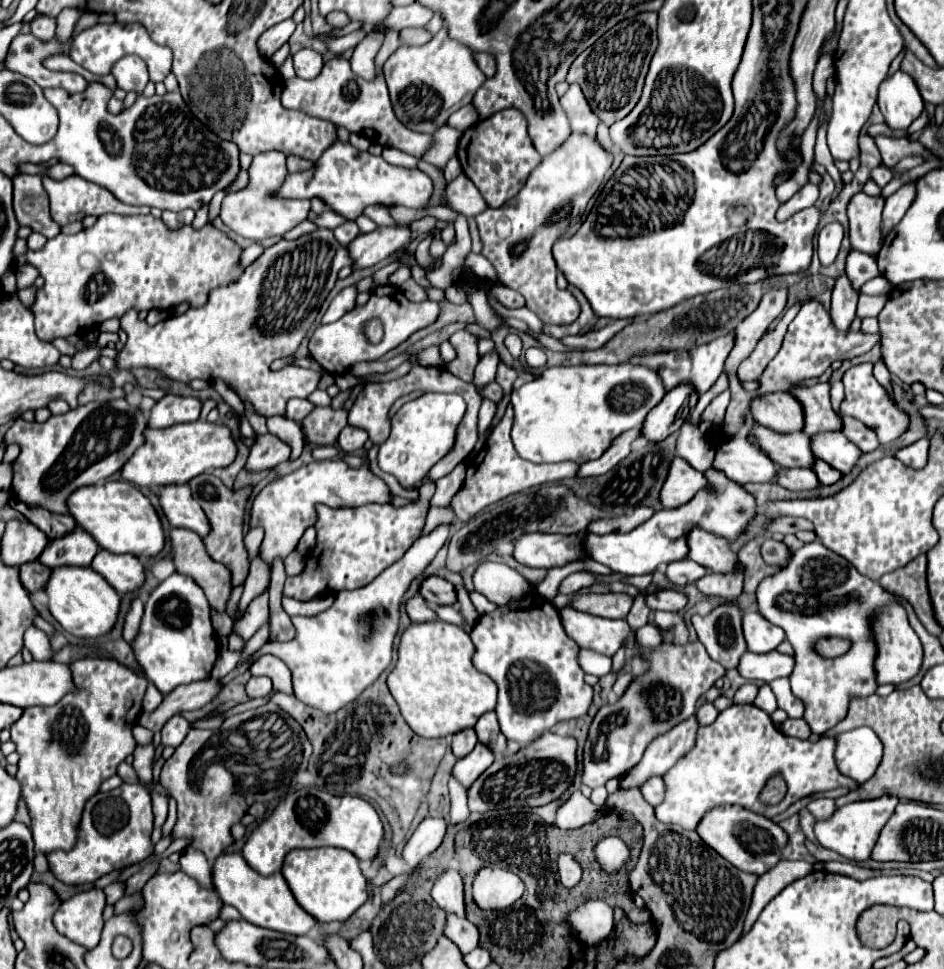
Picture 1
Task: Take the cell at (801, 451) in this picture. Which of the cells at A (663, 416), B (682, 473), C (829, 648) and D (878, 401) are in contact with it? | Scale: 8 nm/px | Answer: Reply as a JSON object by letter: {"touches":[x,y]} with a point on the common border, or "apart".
{"A":"apart","B":"apart","C":"apart","D":"apart"}

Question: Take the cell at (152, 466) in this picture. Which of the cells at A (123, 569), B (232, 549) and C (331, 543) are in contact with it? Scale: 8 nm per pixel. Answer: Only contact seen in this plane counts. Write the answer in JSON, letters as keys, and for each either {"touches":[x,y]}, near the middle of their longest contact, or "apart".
{"A":"apart","B":{"touches":[196,476]},"C":"apart"}

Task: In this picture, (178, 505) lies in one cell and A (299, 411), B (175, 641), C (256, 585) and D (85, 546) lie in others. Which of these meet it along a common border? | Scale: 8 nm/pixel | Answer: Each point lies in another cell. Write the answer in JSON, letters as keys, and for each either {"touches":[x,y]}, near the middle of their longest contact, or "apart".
{"A":"apart","B":"apart","C":"apart","D":"apart"}

